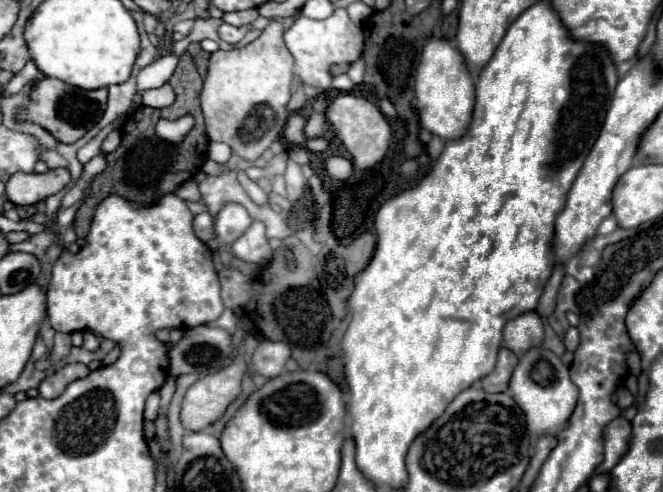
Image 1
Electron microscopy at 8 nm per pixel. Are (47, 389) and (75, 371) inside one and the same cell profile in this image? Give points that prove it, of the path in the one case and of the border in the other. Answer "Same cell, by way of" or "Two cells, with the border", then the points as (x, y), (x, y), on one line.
Same cell, by way of (57, 391), (68, 378)

